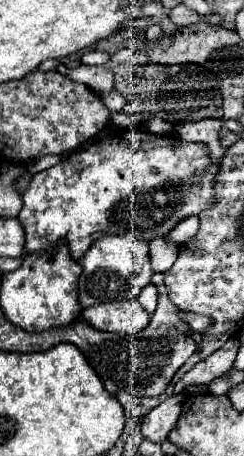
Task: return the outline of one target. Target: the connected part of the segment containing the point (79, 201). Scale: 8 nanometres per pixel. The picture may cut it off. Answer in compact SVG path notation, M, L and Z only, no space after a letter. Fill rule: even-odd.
M131 134L121 138L117 144L115 138L105 138L85 150L73 152L65 162L59 162L31 178L31 184L21 196L23 208L17 216L25 230L25 250L49 250L63 238L69 244L71 256L79 260L99 234L115 236L131 232L145 242L167 236L179 222L183 222L183 218L199 214L215 204L215 174L219 174L219 162L211 162L209 148L201 142L183 142L173 134L149 134L149 138Z

